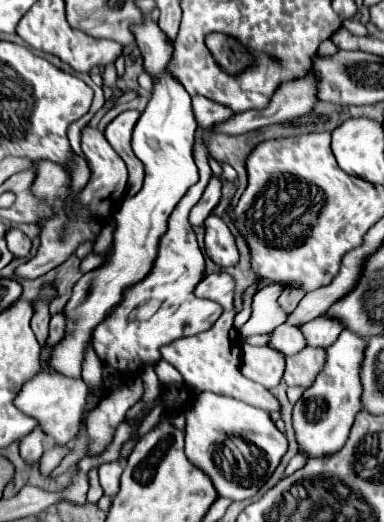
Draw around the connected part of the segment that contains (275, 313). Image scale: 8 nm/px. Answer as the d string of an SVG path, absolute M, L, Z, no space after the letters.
M269 285L255 293L253 297L253 315L251 319L239 329L243 337L263 333L263 329L275 329L287 321L287 313L279 307L277 299L283 291L283 285Z

